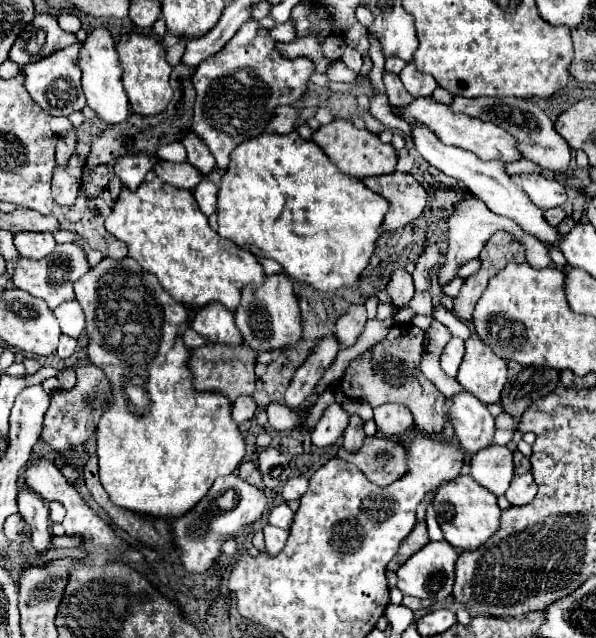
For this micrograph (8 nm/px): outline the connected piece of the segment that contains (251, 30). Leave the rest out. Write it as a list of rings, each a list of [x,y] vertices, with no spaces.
[[[248,20],[218,54],[206,58],[198,66],[192,78],[196,88],[192,132],[196,132],[210,148],[220,170],[226,170],[232,150],[244,140],[260,136],[276,106],[294,104],[304,94],[312,74],[312,60],[284,58],[274,48],[268,30],[264,30],[256,20]]]

